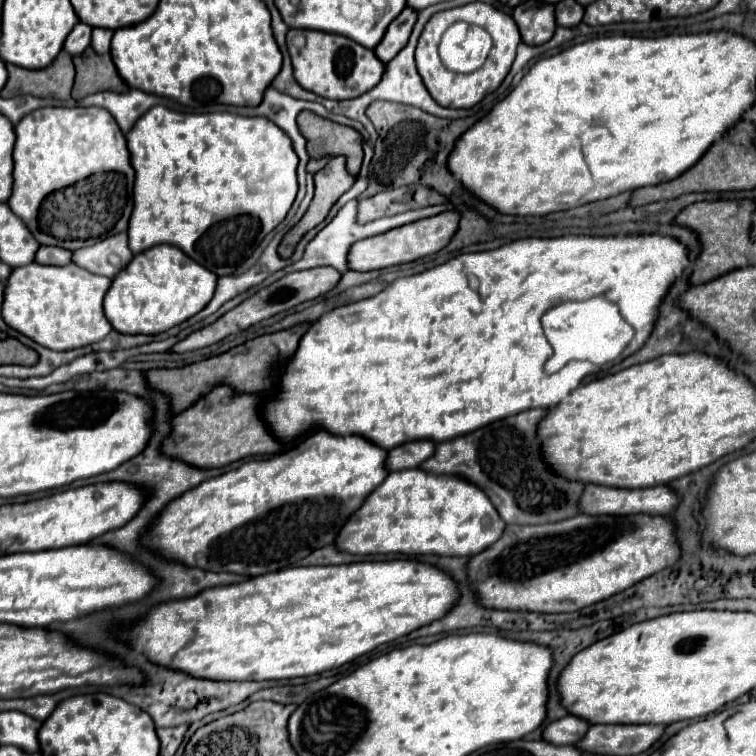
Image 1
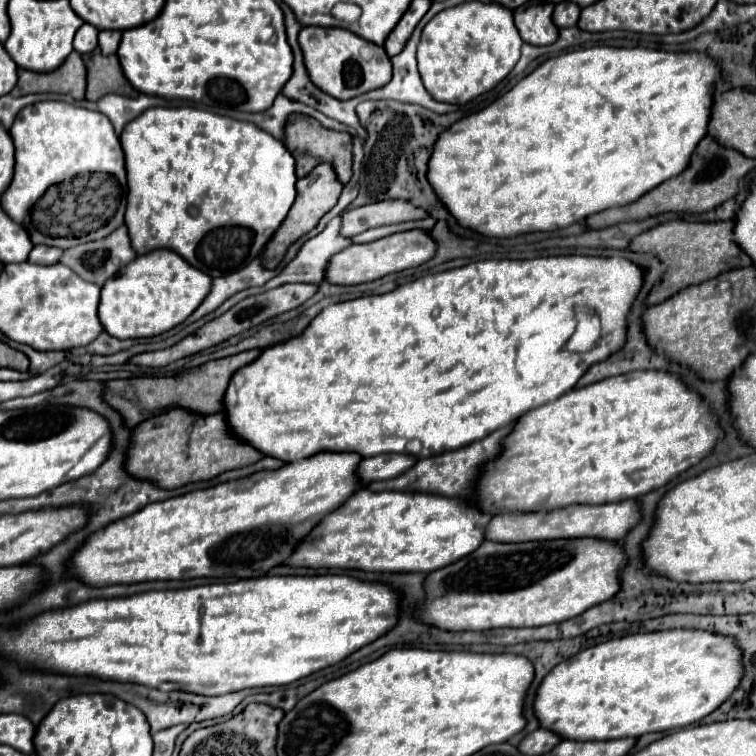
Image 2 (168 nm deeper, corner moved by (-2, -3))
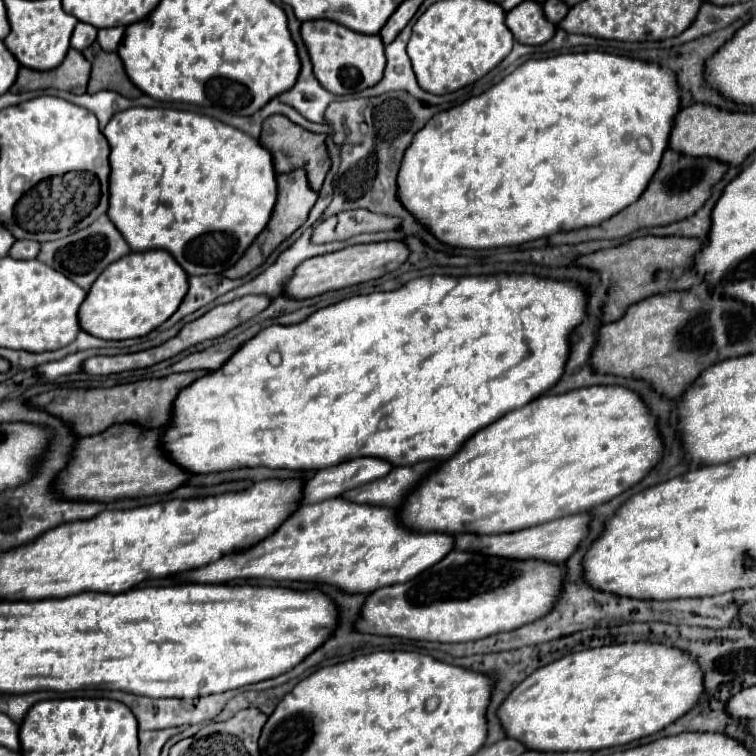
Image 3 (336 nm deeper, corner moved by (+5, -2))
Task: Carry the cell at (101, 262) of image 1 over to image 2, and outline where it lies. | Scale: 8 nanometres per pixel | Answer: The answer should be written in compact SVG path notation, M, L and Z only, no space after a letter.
M121 225L103 239L65 249L59 261L71 267L81 279L93 281L101 287L109 277L113 277L135 257L137 253L129 243L127 227Z

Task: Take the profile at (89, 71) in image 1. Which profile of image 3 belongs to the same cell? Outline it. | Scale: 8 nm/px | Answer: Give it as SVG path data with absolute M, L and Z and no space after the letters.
M92 44L82 52L90 64L92 64L92 74L88 82L88 94L96 94L100 90L112 90L128 98L138 98L142 92L128 80L122 60L118 54L106 54L100 50L98 44Z

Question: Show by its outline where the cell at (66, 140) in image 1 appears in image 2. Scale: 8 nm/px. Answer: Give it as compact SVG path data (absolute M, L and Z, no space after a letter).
M41 101L17 113L9 135L15 145L15 173L7 191L1 195L1 207L29 233L33 245L41 243L67 249L103 239L115 231L115 227L123 225L127 205L125 155L119 137L103 113L75 107L65 101Z

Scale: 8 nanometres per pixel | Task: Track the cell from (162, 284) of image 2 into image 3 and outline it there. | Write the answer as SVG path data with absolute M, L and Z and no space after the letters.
M146 250L146 252L132 252L128 258L120 258L120 262L114 262L100 274L100 278L92 284L88 298L80 306L80 326L92 336L104 338L104 340L126 340L126 338L140 338L158 328L162 322L166 322L184 300L184 294L188 292L188 274L176 266L176 260L172 254L164 250Z

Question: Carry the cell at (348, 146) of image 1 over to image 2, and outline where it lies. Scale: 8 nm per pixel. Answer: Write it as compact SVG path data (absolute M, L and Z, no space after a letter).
M289 115L285 129L283 129L283 145L289 149L289 153L295 157L297 163L297 177L303 177L311 171L311 167L319 163L331 163L335 169L335 175L339 183L347 183L351 179L351 135L339 133L321 127L319 121L307 115Z

